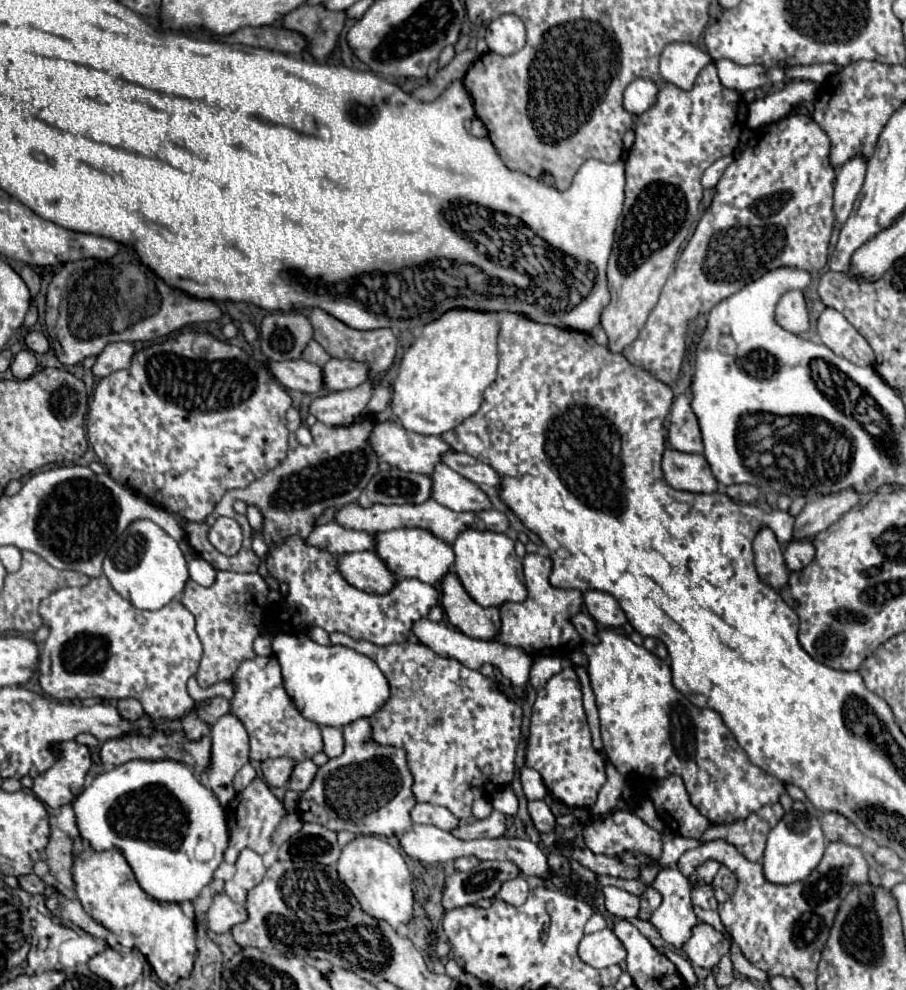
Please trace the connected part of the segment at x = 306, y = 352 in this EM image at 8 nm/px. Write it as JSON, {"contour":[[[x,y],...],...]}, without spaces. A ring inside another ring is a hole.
{"contour":[[[309,341],[309,345],[301,353],[301,359],[309,361],[309,363],[315,363],[315,365],[325,365],[331,357],[325,353],[325,349],[317,341]]]}

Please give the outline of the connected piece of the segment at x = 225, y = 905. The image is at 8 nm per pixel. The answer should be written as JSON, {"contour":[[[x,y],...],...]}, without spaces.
{"contour":[[[217,893],[207,911],[207,929],[213,933],[225,933],[241,921],[245,921],[245,907],[231,901],[225,893]]]}

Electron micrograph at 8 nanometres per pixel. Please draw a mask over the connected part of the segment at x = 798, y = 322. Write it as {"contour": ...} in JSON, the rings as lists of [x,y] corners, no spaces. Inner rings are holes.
{"contour":[[[789,291],[779,299],[775,309],[775,321],[779,327],[795,335],[805,333],[809,329],[807,305],[801,291]]]}

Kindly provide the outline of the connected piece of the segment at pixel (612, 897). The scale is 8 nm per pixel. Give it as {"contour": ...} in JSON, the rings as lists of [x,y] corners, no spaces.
{"contour":[[[603,887],[605,907],[611,915],[619,919],[633,919],[639,911],[639,897],[633,893],[627,893],[619,887]]]}

